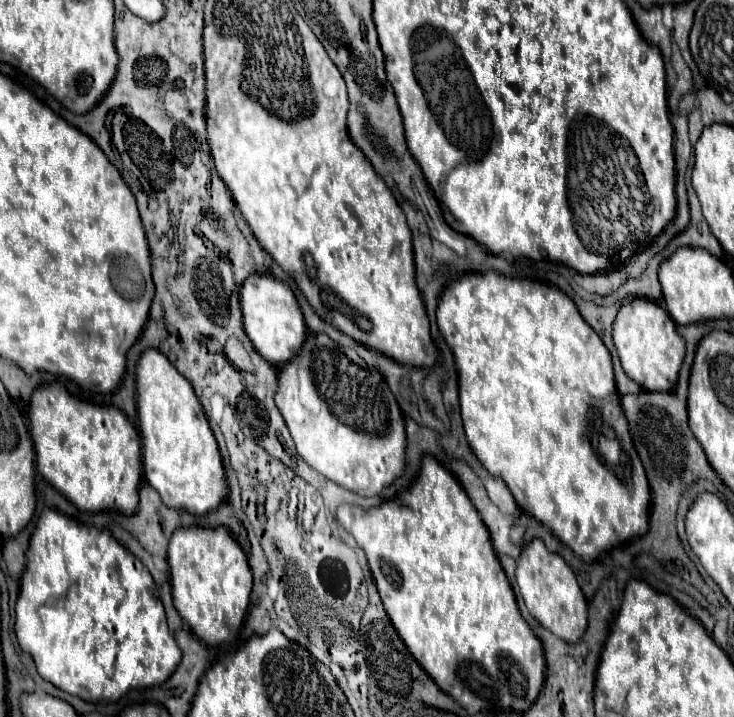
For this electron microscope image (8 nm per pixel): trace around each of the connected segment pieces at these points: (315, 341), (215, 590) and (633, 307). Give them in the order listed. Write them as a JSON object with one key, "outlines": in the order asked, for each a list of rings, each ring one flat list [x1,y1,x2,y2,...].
{"outlines":[[[310,334,302,350,278,372,274,402,284,416,298,456,338,486,360,496,376,496,402,474,406,432,400,406,382,374,366,364,352,348,338,346,326,334]],[[224,526,174,530,168,546,168,566,174,606,196,636,208,646,232,642,248,610,252,572,246,554,230,532]],[[634,298,628,306,622,306,612,324,612,338,624,372,640,388,666,392,676,386,686,348,682,336,676,332,674,320,660,304,646,298]]]}

